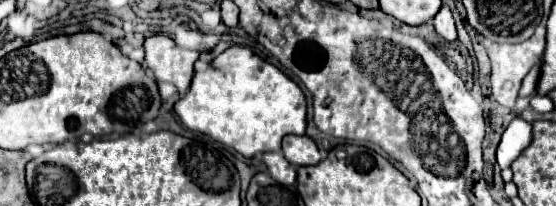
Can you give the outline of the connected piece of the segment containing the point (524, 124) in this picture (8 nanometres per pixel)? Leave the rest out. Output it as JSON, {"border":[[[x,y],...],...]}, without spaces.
{"border":[[[521,117],[509,124],[502,134],[502,140],[496,150],[496,160],[500,168],[508,168],[512,160],[527,148],[532,141],[532,125]]]}

